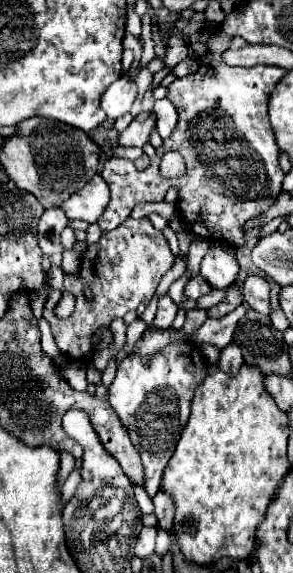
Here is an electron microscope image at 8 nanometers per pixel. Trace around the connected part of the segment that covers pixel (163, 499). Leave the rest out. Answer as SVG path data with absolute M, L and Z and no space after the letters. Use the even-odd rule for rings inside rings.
M159 491L159 493L153 497L153 505L155 505L157 529L163 529L163 531L169 533L169 529L171 529L171 525L173 525L173 513L175 513L175 507L173 507L171 497L169 497L165 491Z

